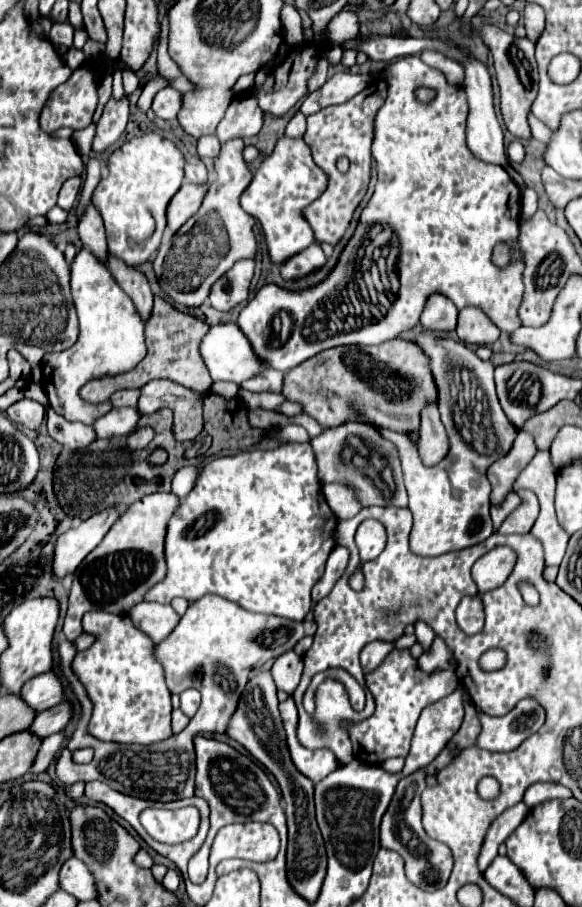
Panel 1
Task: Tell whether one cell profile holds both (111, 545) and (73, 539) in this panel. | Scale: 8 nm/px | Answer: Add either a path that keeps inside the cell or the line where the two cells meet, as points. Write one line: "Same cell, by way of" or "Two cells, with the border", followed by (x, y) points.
Two cells, with the border (77, 568), (84, 561), (84, 558), (92, 550), (96, 549), (96, 546), (100, 544), (108, 530), (118, 519)

